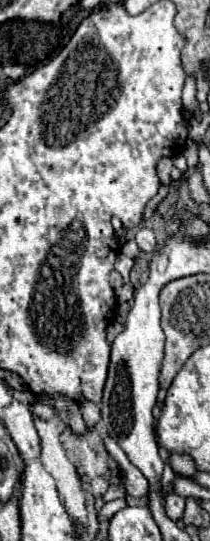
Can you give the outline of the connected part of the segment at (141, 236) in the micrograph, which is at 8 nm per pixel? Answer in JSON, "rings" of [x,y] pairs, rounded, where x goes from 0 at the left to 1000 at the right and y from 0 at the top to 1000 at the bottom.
{"rings":[[[676,420],[676,423],[648,431],[648,449],[657,449],[667,464],[686,464],[686,468],[705,468],[705,471],[724,471],[724,468],[752,464],[752,445],[743,445],[733,431],[724,431],[714,423],[695,423],[695,420]]]}

